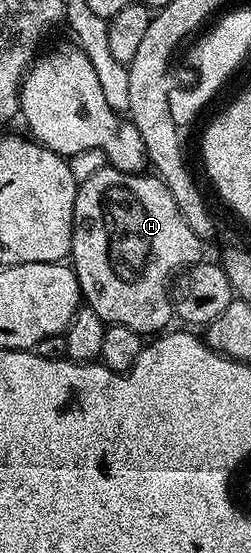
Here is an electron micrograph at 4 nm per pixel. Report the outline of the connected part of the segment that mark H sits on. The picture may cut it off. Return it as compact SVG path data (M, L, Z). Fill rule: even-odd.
M105 165L98 169L93 176L86 178L76 188L70 266L76 272L76 276L80 282L80 293L83 302L87 306L92 307L94 313L98 313L98 317L103 319L105 324L111 325L117 323L118 325L126 325L130 329L134 329L142 337L152 337L157 333L163 332L169 326L167 323L171 319L174 319L174 303L173 300L168 300L168 282L171 281L172 274L175 271L182 270L181 272L183 272L185 269L191 268L193 265L201 262L205 258L204 247L206 247L205 240L199 239L194 233L194 229L190 229L190 225L186 225L186 217L182 217L178 205L174 205L174 197L170 193L170 189L166 189L164 182L155 174L120 171L117 167Z

